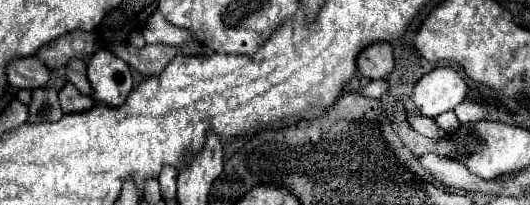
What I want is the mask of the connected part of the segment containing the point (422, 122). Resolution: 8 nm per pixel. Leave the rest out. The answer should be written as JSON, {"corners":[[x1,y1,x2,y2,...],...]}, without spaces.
{"corners":[[408,114,408,124,410,124,418,134,428,136,428,138,432,138,432,140,440,140,442,136,446,136,446,132,436,126,436,120,426,118,426,116,422,116,422,114]]}

